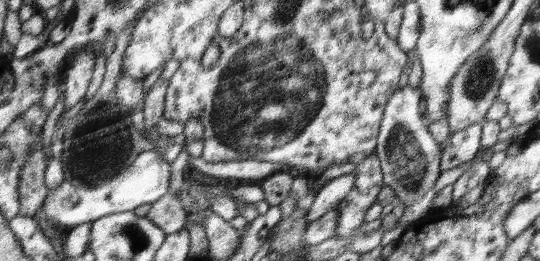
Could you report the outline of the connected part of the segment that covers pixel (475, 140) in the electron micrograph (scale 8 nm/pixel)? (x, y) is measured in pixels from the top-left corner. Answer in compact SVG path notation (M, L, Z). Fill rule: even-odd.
M482 122L472 123L469 127L450 135L446 146L441 151L440 170L449 171L472 159L481 149Z

